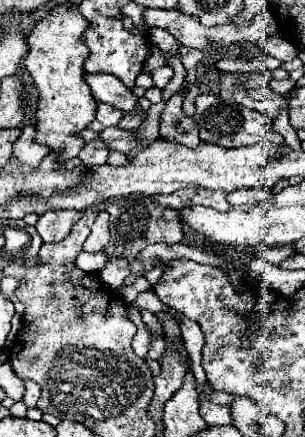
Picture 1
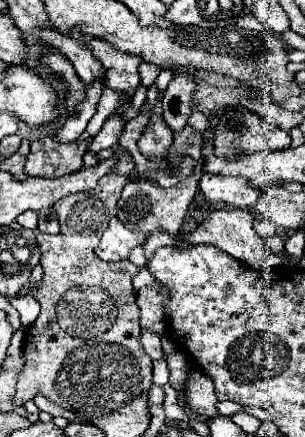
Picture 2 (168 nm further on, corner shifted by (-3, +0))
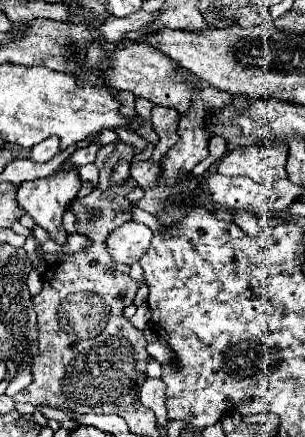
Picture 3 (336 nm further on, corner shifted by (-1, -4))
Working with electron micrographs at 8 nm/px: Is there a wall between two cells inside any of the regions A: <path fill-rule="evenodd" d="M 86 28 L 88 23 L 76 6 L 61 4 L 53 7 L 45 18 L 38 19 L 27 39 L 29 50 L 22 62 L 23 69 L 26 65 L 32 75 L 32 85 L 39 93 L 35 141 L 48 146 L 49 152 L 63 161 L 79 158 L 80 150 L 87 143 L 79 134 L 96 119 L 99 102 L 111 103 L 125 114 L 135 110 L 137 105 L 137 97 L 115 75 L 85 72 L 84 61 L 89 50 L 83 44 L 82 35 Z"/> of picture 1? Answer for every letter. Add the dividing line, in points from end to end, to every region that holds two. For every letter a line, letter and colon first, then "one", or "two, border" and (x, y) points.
A: two, border (85, 72), (84, 80), (92, 96), (98, 102)

